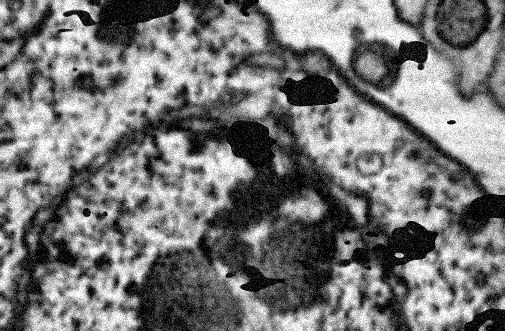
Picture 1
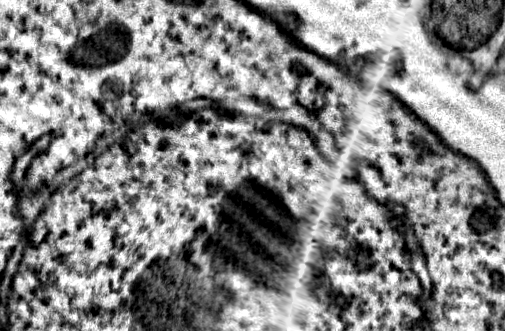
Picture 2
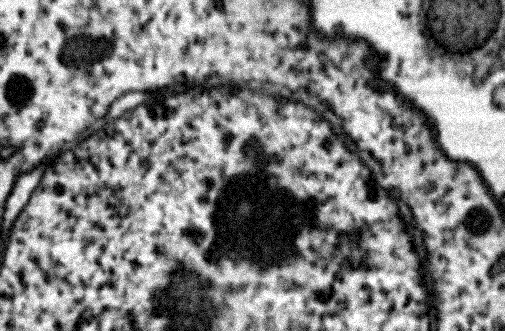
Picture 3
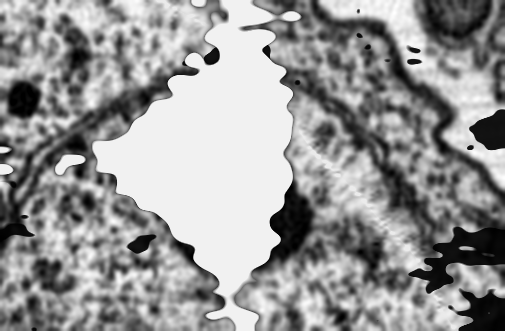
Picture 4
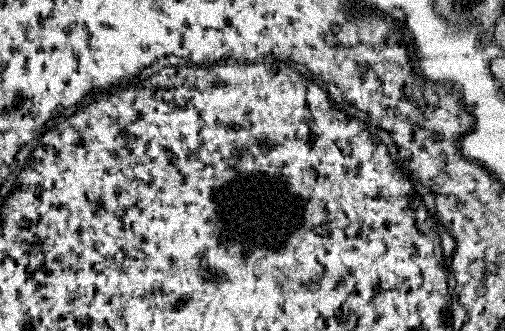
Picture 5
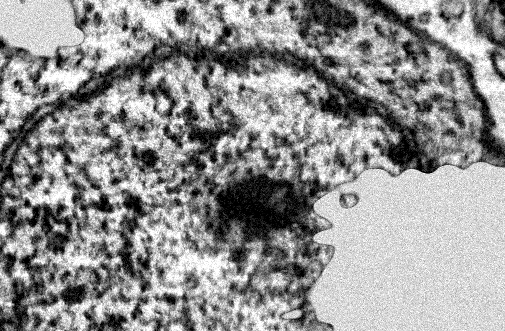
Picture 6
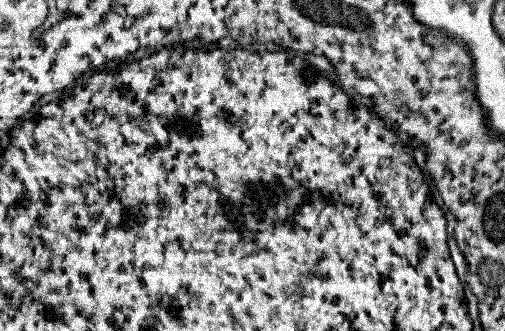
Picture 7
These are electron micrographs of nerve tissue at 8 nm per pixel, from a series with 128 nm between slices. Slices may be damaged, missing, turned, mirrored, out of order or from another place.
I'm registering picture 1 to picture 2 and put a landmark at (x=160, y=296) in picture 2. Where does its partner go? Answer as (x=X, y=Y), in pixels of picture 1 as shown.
(x=175, y=293)

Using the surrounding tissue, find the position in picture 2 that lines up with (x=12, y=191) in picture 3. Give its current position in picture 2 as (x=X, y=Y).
(x=15, y=202)

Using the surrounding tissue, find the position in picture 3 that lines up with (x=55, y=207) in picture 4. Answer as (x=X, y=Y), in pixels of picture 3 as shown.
(x=50, y=202)

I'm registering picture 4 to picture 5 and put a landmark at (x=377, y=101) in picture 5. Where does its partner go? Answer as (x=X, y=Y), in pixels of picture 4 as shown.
(x=372, y=96)

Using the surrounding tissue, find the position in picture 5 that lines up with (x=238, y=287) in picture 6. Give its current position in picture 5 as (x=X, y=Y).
(x=240, y=288)

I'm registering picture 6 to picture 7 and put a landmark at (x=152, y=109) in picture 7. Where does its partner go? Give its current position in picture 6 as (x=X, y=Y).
(x=157, y=117)

